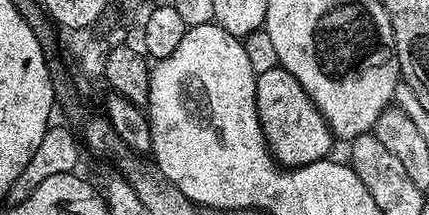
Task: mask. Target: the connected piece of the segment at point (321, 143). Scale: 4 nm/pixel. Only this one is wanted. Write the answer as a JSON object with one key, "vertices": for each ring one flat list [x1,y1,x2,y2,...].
{"vertices":[[278,66,267,68,264,72,262,69,255,78,255,101,263,137,267,139,267,148,275,157,276,164,287,170,304,168,330,153,327,151,333,143,331,127,303,89,301,82,297,82,297,78,289,74,289,70]]}

